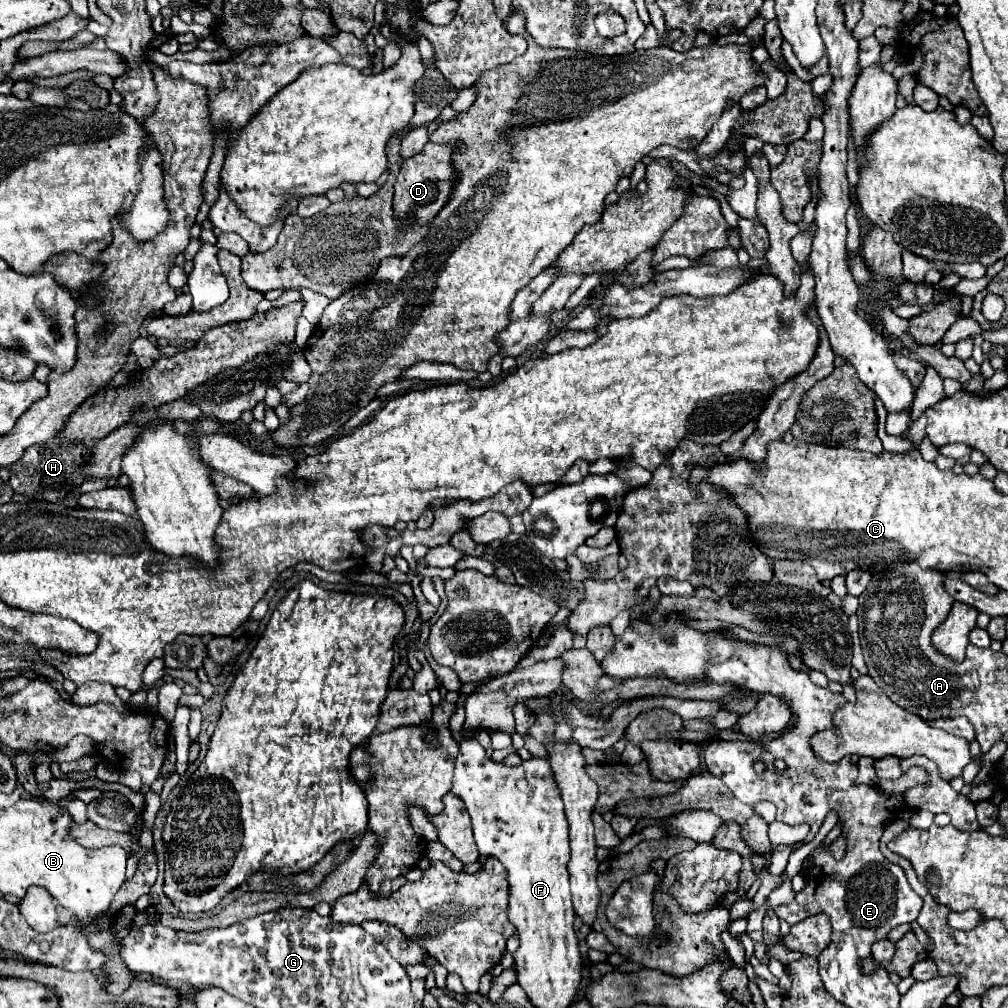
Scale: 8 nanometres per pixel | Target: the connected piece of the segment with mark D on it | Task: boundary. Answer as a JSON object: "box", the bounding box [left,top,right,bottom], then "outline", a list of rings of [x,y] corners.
{"box":[394,141,458,225],"outline":[[[428,141],[420,153],[408,157],[402,163],[400,175],[394,185],[396,217],[406,217],[410,213],[416,213],[416,221],[420,225],[426,225],[438,215],[438,211],[450,201],[450,193],[458,179],[458,171],[452,161],[454,153],[456,153],[456,145],[440,145],[440,143]]]}

